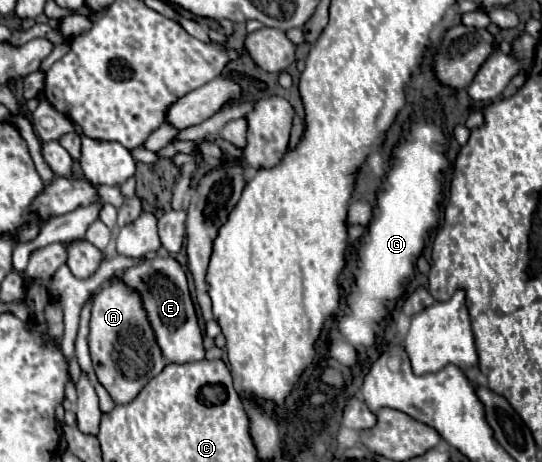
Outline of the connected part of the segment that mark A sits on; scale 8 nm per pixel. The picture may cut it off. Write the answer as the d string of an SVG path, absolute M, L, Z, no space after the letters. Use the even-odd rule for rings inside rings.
M115 278L95 296L89 330L89 352L95 374L115 404L131 402L167 364L161 348L157 346L153 328L149 326L149 316L145 314L141 294L137 294L137 290L133 290L121 278Z

